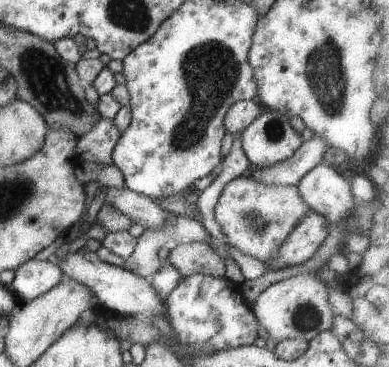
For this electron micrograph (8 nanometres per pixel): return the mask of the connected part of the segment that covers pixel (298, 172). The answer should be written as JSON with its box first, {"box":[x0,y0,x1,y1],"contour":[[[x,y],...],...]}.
{"box":[250,135,326,186],"contour":[[[314,135],[309,141],[303,141],[290,157],[271,166],[255,169],[250,177],[261,184],[296,186],[307,171],[322,162],[326,148],[325,143]]]}

